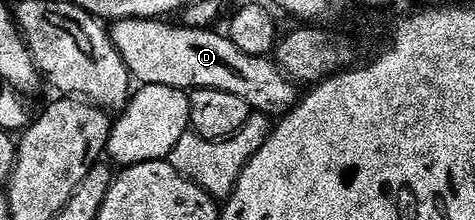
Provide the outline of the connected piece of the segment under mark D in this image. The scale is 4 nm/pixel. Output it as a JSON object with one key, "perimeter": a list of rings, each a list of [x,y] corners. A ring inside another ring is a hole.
{"perimeter":[[[156,18],[116,20],[110,25],[113,46],[140,85],[225,90],[225,94],[237,94],[252,110],[268,118],[282,118],[299,103],[300,89],[276,66],[274,59],[237,50],[230,36],[222,31],[167,23],[171,22]]]}

